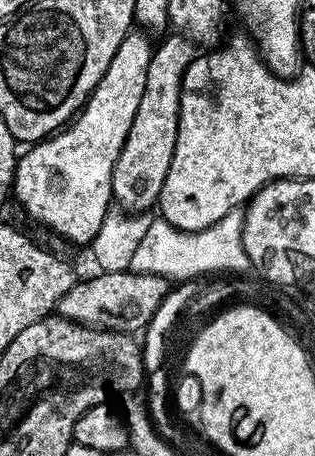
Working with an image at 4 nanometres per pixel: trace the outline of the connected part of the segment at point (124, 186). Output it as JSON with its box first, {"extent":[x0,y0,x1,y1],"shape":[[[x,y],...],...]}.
{"extent":[112,33,196,212],"shape":[[[177,33],[167,34],[166,37],[162,44],[154,47],[154,56],[148,65],[148,77],[144,81],[144,97],[140,97],[140,109],[136,109],[136,117],[132,117],[132,129],[128,129],[124,149],[120,149],[120,157],[112,173],[113,202],[127,212],[149,212],[157,204],[164,189],[164,177],[168,177],[168,165],[172,165],[172,153],[176,149],[182,82],[188,65],[192,65],[196,57],[196,44]]]}

